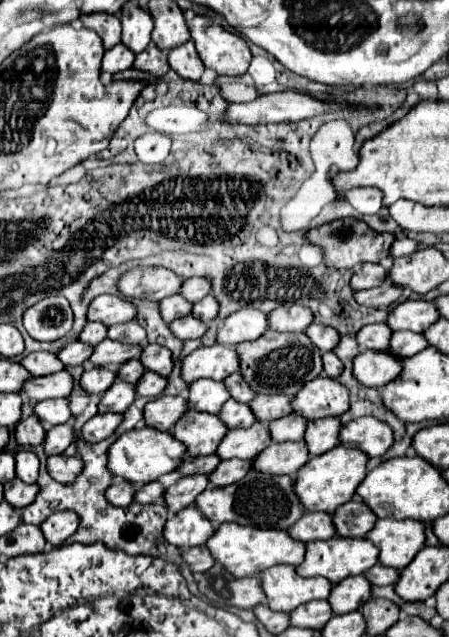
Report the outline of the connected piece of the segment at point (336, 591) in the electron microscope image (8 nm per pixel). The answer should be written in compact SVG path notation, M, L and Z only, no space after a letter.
M346 577L338 585L332 585L328 603L334 615L344 615L350 611L358 611L370 599L370 583L364 577Z

